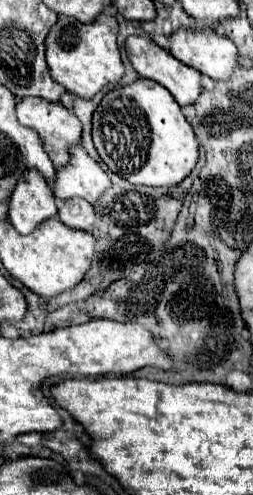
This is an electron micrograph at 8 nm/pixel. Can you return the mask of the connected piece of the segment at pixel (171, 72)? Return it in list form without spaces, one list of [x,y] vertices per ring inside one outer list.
[[[129,36],[127,42],[125,42],[125,50],[127,50],[127,56],[133,64],[133,68],[137,70],[137,74],[141,78],[149,78],[153,82],[159,82],[161,86],[165,86],[173,98],[177,100],[179,106],[189,106],[189,104],[195,104],[197,98],[201,96],[203,92],[203,86],[201,86],[201,74],[185,64],[181,64],[177,58],[173,58],[167,50],[159,48],[151,38],[145,38],[145,36]]]

